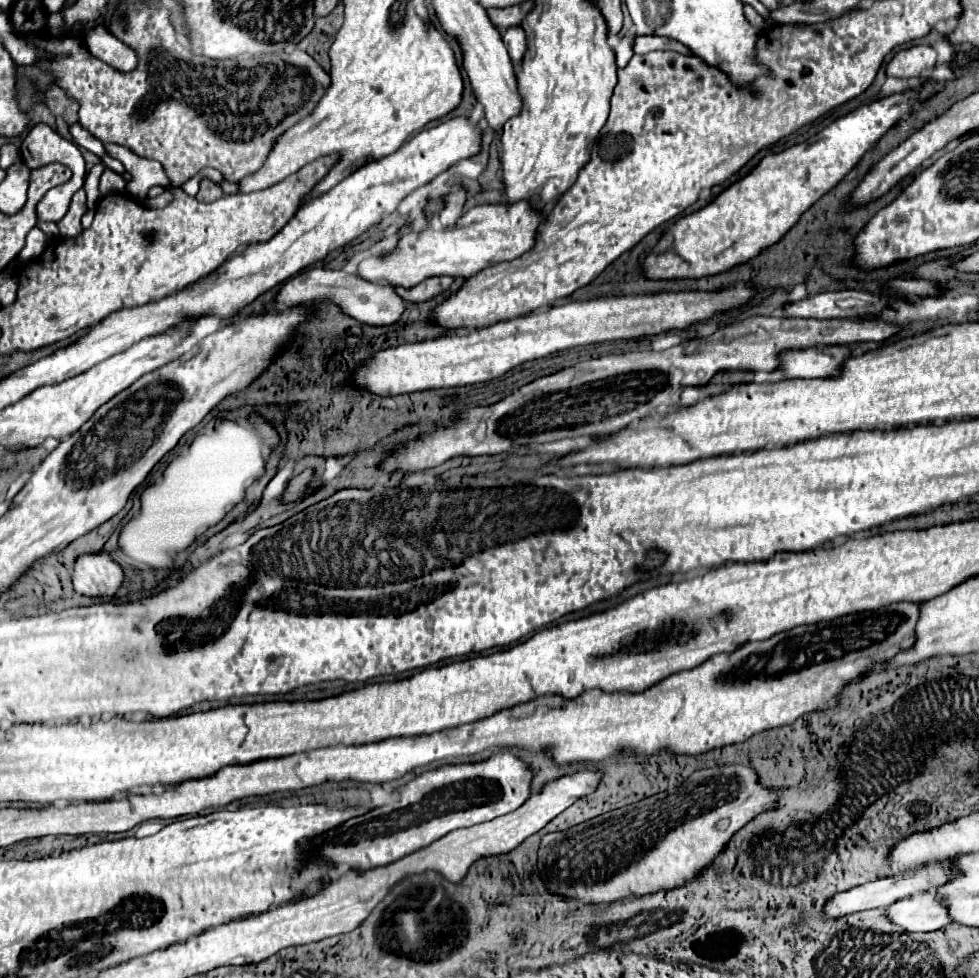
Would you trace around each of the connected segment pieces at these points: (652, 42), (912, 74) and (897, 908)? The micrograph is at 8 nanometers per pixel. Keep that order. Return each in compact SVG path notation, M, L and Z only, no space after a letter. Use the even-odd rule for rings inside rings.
M636 36L632 50L636 54L648 54L652 50L676 50L680 54L688 52L686 46L682 46L670 38L662 38L662 36Z
M912 46L900 50L886 66L886 76L896 78L922 78L936 66L936 50L930 46Z
M920 892L916 896L898 900L886 910L894 924L910 932L934 932L954 922L948 916L948 906L944 904L942 896L930 892Z

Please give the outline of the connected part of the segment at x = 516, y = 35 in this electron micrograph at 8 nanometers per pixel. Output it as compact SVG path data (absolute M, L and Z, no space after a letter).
M512 26L502 34L502 42L506 44L506 50L512 58L514 64L520 64L520 60L524 58L526 52L526 38L524 38L524 30L520 26Z

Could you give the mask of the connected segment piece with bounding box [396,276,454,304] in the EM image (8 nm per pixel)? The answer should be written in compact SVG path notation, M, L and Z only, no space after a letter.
M450 276L428 278L428 280L424 280L424 282L420 282L418 286L410 288L410 290L406 290L406 288L396 288L396 294L398 294L400 298L404 298L406 302L414 302L414 304L418 304L418 302L432 300L432 298L438 296L440 292L448 290L452 282L454 282L454 278L450 278Z

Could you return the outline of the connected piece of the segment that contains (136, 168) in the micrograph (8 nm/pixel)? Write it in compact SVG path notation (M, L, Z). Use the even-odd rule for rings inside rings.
M108 146L108 152L118 158L126 170L132 174L132 179L127 183L126 189L131 196L143 200L147 197L148 190L156 184L170 184L164 168L160 162L140 160L140 156L132 154L128 148L122 146Z

